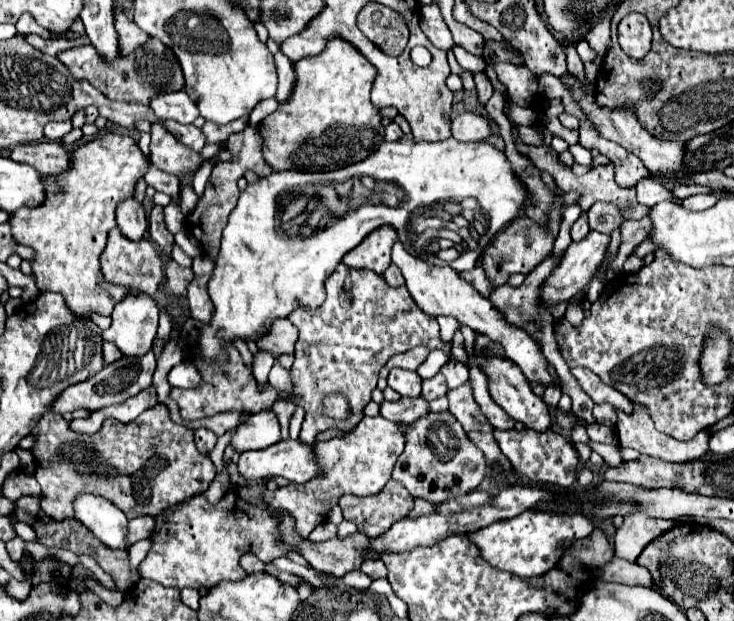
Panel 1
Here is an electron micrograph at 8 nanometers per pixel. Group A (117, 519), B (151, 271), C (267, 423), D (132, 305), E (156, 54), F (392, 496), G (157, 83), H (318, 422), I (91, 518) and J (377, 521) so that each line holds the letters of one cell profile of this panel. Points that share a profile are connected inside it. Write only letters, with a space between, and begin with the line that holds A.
A I
B
C
D
E G
F J
H

